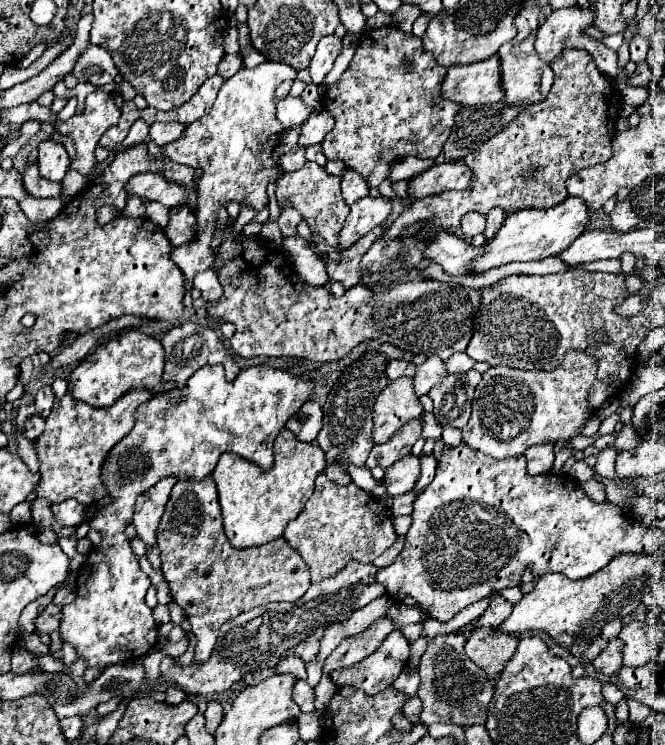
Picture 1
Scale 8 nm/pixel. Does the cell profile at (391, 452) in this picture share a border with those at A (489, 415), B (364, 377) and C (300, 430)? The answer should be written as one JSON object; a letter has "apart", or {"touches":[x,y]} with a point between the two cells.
{"A":"apart","B":{"touches":[368,454]},"C":"apart"}

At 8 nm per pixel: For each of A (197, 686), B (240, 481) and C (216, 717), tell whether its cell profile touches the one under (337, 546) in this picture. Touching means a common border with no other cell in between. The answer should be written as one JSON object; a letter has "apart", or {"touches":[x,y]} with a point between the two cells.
{"A":{"touches":[342,569]},"B":{"touches":[305,504]},"C":"apart"}

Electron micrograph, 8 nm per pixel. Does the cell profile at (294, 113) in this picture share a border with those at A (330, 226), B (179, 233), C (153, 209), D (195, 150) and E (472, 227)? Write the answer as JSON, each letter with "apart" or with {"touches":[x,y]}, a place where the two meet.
{"A":"apart","B":"apart","C":"apart","D":{"touches":[278,119]},"E":"apart"}

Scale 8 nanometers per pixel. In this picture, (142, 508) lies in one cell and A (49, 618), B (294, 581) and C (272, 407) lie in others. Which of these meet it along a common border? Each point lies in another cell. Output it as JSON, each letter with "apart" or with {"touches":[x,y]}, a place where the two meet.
{"A":"apart","B":{"touches":[164,511]},"C":{"touches":[145,493]}}

